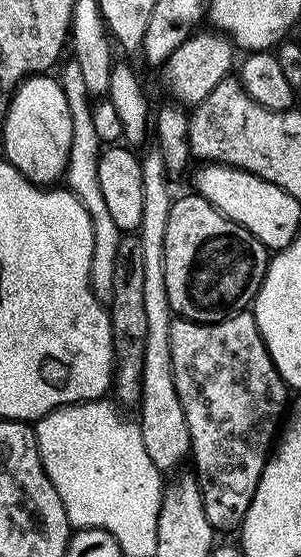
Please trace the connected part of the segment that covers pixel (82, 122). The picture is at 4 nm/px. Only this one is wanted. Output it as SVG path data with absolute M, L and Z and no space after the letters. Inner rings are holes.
M74 56L66 59L64 64L61 76L59 75L59 83L65 92L65 100L68 101L70 119L73 120L73 140L70 144L67 169L64 170L65 184L72 193L78 196L79 202L89 212L90 223L93 224L93 261L90 264L90 286L100 301L107 302L112 296L113 263L114 257L117 256L117 244L120 243L123 234L114 223L109 208L106 207L105 196L102 195L98 183L97 164L103 143L97 136L97 132L94 131L91 96L85 88L81 64L77 63Z

